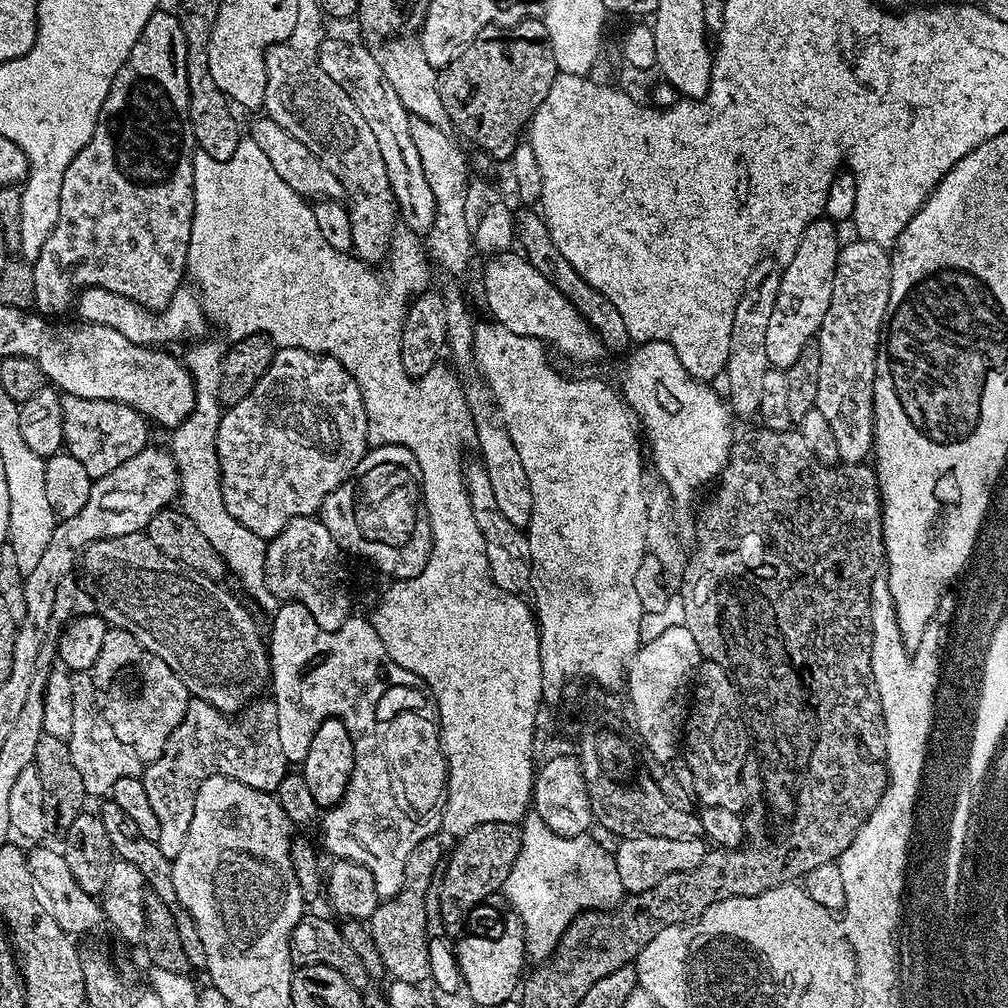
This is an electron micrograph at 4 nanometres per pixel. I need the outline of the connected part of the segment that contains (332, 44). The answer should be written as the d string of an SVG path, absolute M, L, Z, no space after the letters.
M328 38L319 47L318 63L322 70L326 70L326 74L330 74L330 78L334 78L334 82L338 82L338 86L342 86L342 90L346 90L350 94L350 98L358 106L362 118L366 118L366 126L370 126L370 130L374 130L374 138L378 138L378 150L382 150L382 158L386 162L392 191L396 193L396 203L402 209L403 215L405 212L412 224L435 225L436 195L422 170L422 158L418 154L418 146L414 146L414 138L410 134L410 122L413 117L402 106L394 86L390 86L390 82L386 82L386 74L382 74L382 66L376 58L375 51L371 47L363 48L360 44L347 44L344 40Z

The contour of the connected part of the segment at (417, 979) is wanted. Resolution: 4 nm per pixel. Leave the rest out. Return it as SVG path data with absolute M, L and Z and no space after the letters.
M434 835L414 846L408 859L408 869L404 871L404 885L398 890L398 894L381 899L370 917L370 931L384 962L384 971L398 982L423 985L430 977L426 890L433 887L446 852L446 848L440 845L440 839L439 835Z

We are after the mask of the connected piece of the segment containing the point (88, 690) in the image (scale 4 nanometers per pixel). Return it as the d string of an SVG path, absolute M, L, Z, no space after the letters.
M76 674L72 677L72 689L74 690L74 726L70 730L66 741L70 750L70 758L74 762L74 770L82 774L82 786L89 797L111 793L114 782L118 778L130 778L140 776L142 762L118 734L114 734L114 726L106 722L106 718L100 713L100 709L94 699L93 689L87 675Z

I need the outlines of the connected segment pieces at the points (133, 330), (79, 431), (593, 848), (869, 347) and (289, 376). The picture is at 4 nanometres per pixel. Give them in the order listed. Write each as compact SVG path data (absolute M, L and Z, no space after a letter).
M188 286L180 287L162 312L142 308L122 294L114 294L101 288L86 288L79 293L74 301L75 310L83 323L110 326L110 330L118 330L118 334L141 346L168 346L171 340L196 342L205 335L203 332L210 328L210 321L200 307L197 293Z
M67 394L61 395L60 402L64 423L64 448L68 454L82 462L83 469L93 478L110 474L110 470L122 466L126 458L134 458L134 454L141 452L149 443L149 425L145 417L128 404L98 398L78 398Z
M529 811L522 821L520 828L520 849L518 858L514 858L514 866L506 878L502 896L509 900L511 911L518 914L524 927L524 950L536 962L544 962L560 945L564 931L571 926L573 920L582 912L611 910L625 899L626 893L622 886L620 871L616 865L616 857L600 844L591 840L591 835L559 836L546 826L546 822L536 811Z
M852 238L838 254L834 290L830 294L830 310L822 318L818 333L820 365L818 366L818 398L816 406L827 419L838 445L838 454L845 464L863 464L873 455L876 443L876 419L874 418L874 378L878 358L882 355L882 333L886 327L890 302L890 278L892 257L883 244Z
M281 348L250 394L220 417L216 453L222 502L239 524L267 542L294 518L316 516L325 498L350 479L369 447L366 406L352 375L333 356Z

